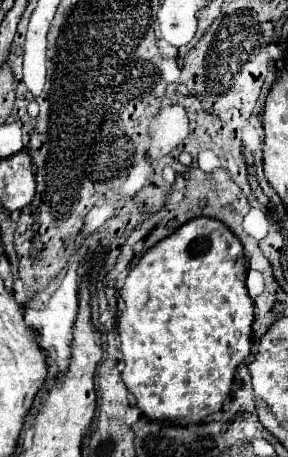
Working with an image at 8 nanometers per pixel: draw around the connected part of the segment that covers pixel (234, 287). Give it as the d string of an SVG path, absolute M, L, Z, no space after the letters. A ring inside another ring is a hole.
M207 216L187 220L171 236L149 248L127 274L119 288L125 310L117 318L123 352L121 378L147 418L193 424L221 410L223 400L231 392L235 368L249 356L253 342L253 300L247 294L245 278L247 268L241 242L223 222Z

